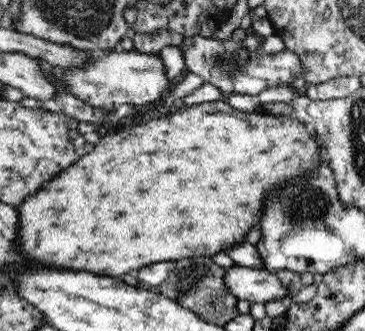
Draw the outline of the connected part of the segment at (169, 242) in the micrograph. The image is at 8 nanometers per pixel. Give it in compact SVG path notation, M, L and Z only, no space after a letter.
M202 102L196 106L185 107L182 110L172 112L161 118L144 120L132 126L119 127L117 131L103 131L100 141L92 151L82 154L74 164L62 171L52 183L49 183L36 195L28 196L20 206L16 207L20 215L20 243L24 255L30 259L36 259L38 263L48 263L54 267L65 267L76 270L85 269L86 272L105 274L106 276L119 277L122 274L135 274L140 268L164 260L182 260L190 256L212 256L216 252L232 250L242 244L244 234L256 226L258 212L262 208L264 198L270 194L270 190L276 190L280 182L296 180L298 176L314 174L312 168L318 164L322 166L322 150L316 133L310 133L310 129L302 121L294 117L286 117L277 114L262 114L253 112L239 112L226 102Z

